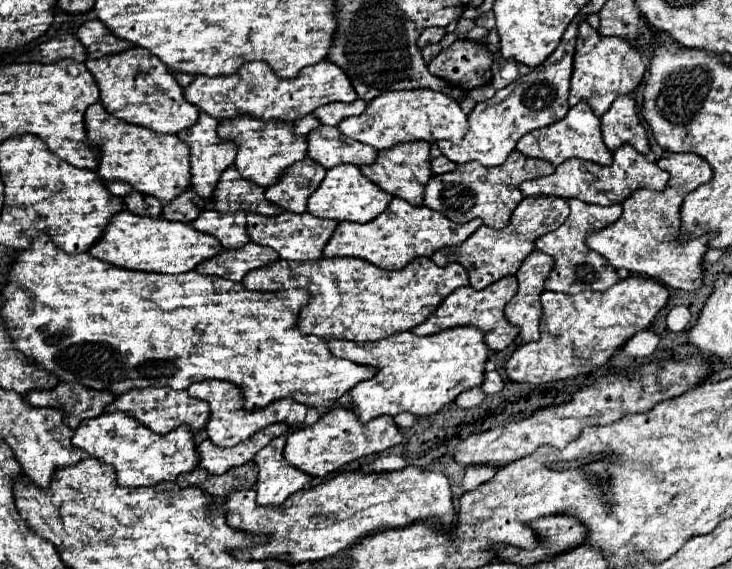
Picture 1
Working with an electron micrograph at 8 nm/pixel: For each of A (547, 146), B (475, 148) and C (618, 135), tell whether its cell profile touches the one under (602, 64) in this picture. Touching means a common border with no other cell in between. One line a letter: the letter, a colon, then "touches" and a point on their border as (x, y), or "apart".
A: touches (589, 106)
B: touches (572, 64)
C: touches (613, 101)

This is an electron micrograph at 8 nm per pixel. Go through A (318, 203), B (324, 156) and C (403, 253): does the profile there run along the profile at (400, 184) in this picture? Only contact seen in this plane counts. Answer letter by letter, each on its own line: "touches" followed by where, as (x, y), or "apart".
A: touches (374, 183)
B: touches (370, 163)
C: touches (407, 201)

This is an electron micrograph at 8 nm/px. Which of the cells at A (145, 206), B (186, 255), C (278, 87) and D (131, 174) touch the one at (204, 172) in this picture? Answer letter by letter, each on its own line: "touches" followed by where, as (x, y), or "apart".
A: apart
B: apart
C: touches (210, 115)
D: touches (189, 156)

